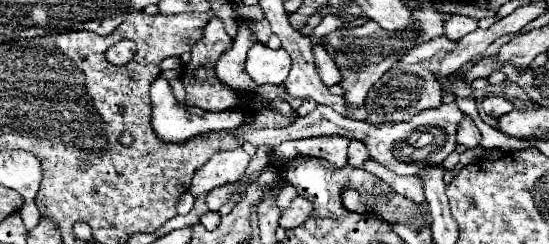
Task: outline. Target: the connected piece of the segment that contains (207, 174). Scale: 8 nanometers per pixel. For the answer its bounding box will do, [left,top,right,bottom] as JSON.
[188,148,250,198]

